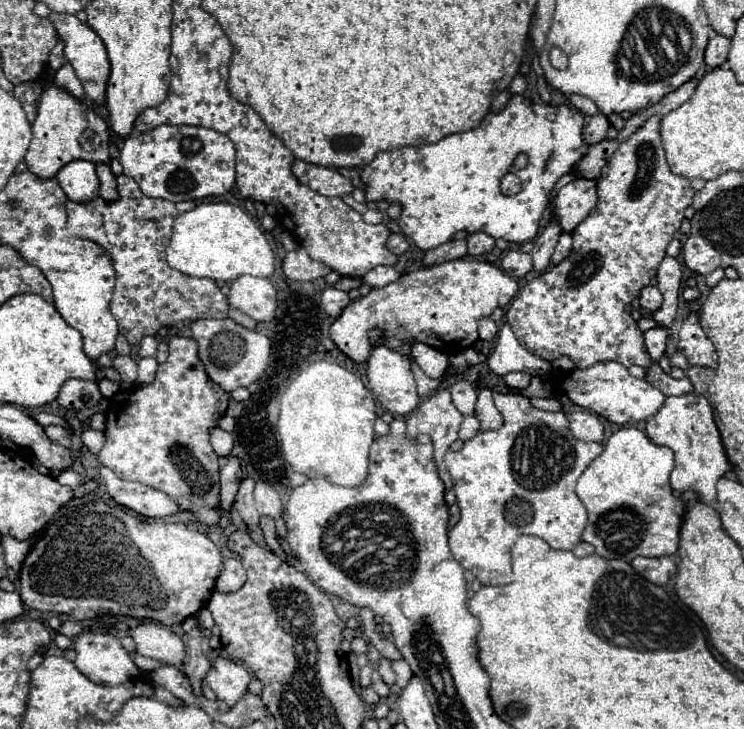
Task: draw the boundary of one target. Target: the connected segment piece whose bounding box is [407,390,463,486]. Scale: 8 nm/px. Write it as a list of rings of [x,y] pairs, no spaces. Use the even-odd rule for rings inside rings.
[[[437,390],[437,392],[433,392],[429,398],[425,398],[425,400],[417,406],[417,410],[415,410],[413,414],[407,416],[407,438],[413,440],[413,438],[417,438],[419,434],[431,436],[433,448],[435,448],[435,452],[433,452],[433,454],[435,454],[435,462],[437,462],[439,474],[441,474],[443,478],[447,478],[447,486],[449,486],[449,476],[445,474],[447,470],[445,470],[445,466],[443,466],[443,456],[445,456],[445,452],[449,450],[449,446],[457,440],[457,432],[459,432],[461,422],[463,422],[463,414],[453,406],[449,390]]]

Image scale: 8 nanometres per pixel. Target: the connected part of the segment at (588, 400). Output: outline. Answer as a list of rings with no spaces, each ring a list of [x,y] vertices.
[[[599,362],[591,368],[577,368],[573,370],[563,382],[561,390],[579,406],[593,410],[595,414],[607,418],[613,424],[625,426],[625,424],[637,424],[641,420],[647,420],[659,412],[659,408],[665,404],[665,394],[657,388],[653,388],[643,378],[633,378],[627,368],[619,362]]]

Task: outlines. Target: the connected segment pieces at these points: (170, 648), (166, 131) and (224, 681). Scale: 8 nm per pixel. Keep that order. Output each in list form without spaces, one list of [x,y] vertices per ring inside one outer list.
[[[155,622],[139,624],[137,628],[131,630],[131,636],[141,656],[149,656],[171,666],[183,664],[185,644],[175,632],[171,632],[163,624],[155,624]]]
[[[159,126],[151,132],[131,134],[119,152],[123,174],[133,178],[145,196],[171,202],[223,196],[235,184],[233,142],[215,130],[201,126]]]
[[[215,658],[205,682],[211,686],[219,700],[235,706],[247,692],[251,672],[243,664],[237,664],[233,660]]]

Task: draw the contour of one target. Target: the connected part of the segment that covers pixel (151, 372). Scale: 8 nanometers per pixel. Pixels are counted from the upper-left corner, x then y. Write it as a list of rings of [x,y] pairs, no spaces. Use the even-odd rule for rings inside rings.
[[[141,358],[139,362],[139,378],[137,378],[137,386],[143,384],[151,384],[151,380],[155,380],[155,372],[157,372],[157,360],[155,358]]]

